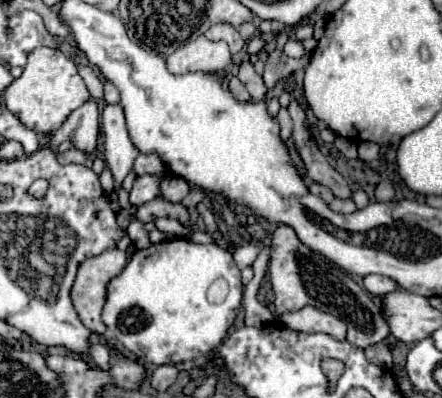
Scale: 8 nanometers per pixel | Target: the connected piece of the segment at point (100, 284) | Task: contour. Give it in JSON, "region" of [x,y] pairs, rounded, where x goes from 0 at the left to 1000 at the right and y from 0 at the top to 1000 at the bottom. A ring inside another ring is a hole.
{"region":[[[271,626],[235,631],[222,646],[195,651],[172,691],[167,721],[163,721],[163,756],[181,791],[181,807],[217,832],[222,842],[235,842],[240,817],[231,812],[231,771],[240,756],[240,721],[253,696],[271,691],[281,666],[290,661],[290,636]]]}

